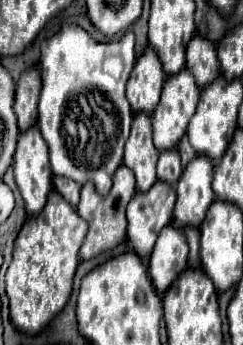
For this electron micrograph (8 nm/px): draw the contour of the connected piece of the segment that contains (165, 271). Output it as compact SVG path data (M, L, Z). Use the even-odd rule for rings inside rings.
M166 225L160 231L148 261L150 279L160 295L164 295L170 283L186 269L186 261L188 261L188 243L184 231Z

